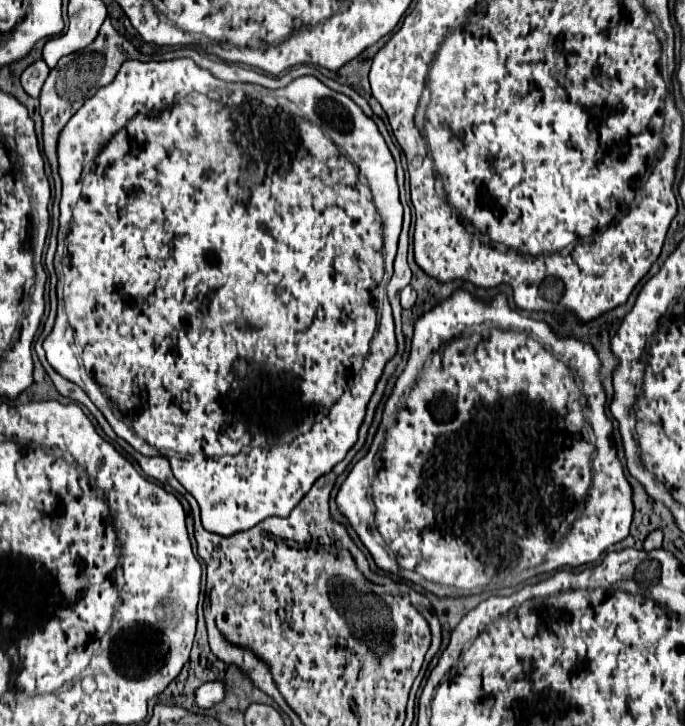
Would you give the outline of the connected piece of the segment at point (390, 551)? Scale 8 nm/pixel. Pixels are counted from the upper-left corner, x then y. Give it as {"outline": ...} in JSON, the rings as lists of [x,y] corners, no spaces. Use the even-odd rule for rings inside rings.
{"outline":[[[458,290],[458,292],[454,292],[454,294],[452,294],[452,296],[450,296],[450,298],[448,298],[448,300],[444,300],[444,302],[440,302],[440,304],[438,304],[438,306],[436,306],[436,308],[434,308],[434,310],[430,310],[430,312],[426,312],[426,314],[424,314],[424,316],[420,316],[420,318],[418,318],[418,320],[416,320],[416,324],[414,324],[414,338],[412,338],[412,352],[410,352],[410,358],[408,358],[408,364],[406,364],[406,368],[404,368],[404,372],[402,372],[402,374],[400,374],[400,375],[399,375],[399,377],[398,377],[398,378],[397,378],[397,381],[396,381],[396,384],[395,384],[395,386],[394,386],[394,389],[393,389],[393,391],[392,391],[392,393],[391,393],[391,394],[390,394],[390,397],[389,397],[389,398],[388,398],[388,399],[387,399],[387,401],[386,401],[386,403],[385,403],[385,406],[384,406],[384,411],[383,411],[383,415],[382,415],[382,421],[381,421],[381,423],[380,423],[380,425],[379,425],[379,428],[378,428],[378,430],[377,430],[377,432],[376,432],[376,434],[375,434],[375,436],[374,436],[374,439],[373,439],[373,442],[372,442],[372,444],[371,444],[371,446],[370,446],[370,449],[369,449],[369,451],[368,451],[368,453],[367,453],[367,454],[366,454],[366,456],[365,456],[365,457],[364,457],[364,458],[362,458],[362,459],[361,459],[361,460],[360,460],[360,461],[358,461],[358,462],[357,462],[357,463],[356,463],[356,465],[355,465],[355,466],[354,466],[354,467],[353,467],[353,469],[352,469],[352,472],[350,472],[350,476],[348,476],[348,478],[346,478],[346,480],[344,480],[344,484],[342,484],[342,488],[340,488],[340,490],[338,490],[338,496],[336,496],[336,502],[338,502],[338,506],[340,506],[340,510],[342,510],[342,514],[344,514],[344,516],[346,516],[346,518],[348,518],[348,520],[350,520],[350,524],[352,524],[352,528],[354,528],[354,530],[356,530],[356,532],[358,532],[358,536],[360,536],[360,540],[362,540],[362,542],[364,542],[364,546],[366,546],[366,548],[368,548],[368,550],[370,550],[370,554],[372,554],[372,558],[374,558],[374,562],[376,562],[376,566],[380,566],[380,568],[384,568],[384,570],[386,570],[386,572],[390,572],[390,573],[392,573],[392,574],[394,574],[394,576],[397,576],[397,575],[399,575],[399,572],[401,572],[401,571],[402,571],[402,570],[403,570],[403,569],[402,569],[402,568],[406,568],[406,571],[407,571],[407,570],[414,570],[414,572],[418,572],[418,574],[422,574],[422,576],[424,576],[424,578],[426,578],[426,580],[434,580],[434,582],[440,582],[440,584],[448,584],[448,586],[446,586],[446,588],[448,588],[448,592],[450,592],[450,594],[452,594],[452,596],[468,596],[468,595],[471,595],[471,594],[476,594],[476,592],[477,592],[477,594],[481,594],[481,593],[482,593],[482,592],[484,592],[484,591],[491,591],[491,590],[493,590],[493,589],[501,589],[501,588],[504,588],[504,587],[513,587],[513,586],[514,586],[514,584],[520,584],[520,576],[522,576],[522,574],[526,574],[526,570],[528,570],[528,568],[536,568],[536,566],[542,566],[542,572],[550,572],[550,570],[558,570],[558,568],[564,568],[564,566],[570,566],[570,568],[578,568],[578,566],[582,566],[582,564],[590,564],[590,562],[596,562],[596,560],[598,560],[598,558],[600,558],[600,554],[602,554],[602,552],[604,552],[604,550],[606,550],[606,548],[610,548],[610,546],[612,546],[612,544],[616,544],[616,542],[620,542],[620,540],[624,540],[624,538],[626,538],[626,536],[628,536],[628,532],[630,532],[630,524],[632,524],[632,514],[634,514],[634,504],[632,504],[632,488],[630,488],[630,484],[628,484],[628,480],[626,480],[626,476],[624,476],[624,470],[622,470],[622,464],[620,464],[620,460],[618,460],[618,458],[616,458],[616,450],[614,450],[614,448],[612,448],[612,422],[610,422],[610,420],[608,420],[608,418],[606,418],[606,412],[604,412],[604,404],[606,404],[606,396],[604,396],[604,390],[602,390],[602,384],[600,384],[600,378],[598,378],[598,370],[600,370],[600,360],[598,360],[598,356],[596,356],[596,350],[594,350],[594,348],[592,348],[592,346],[590,346],[590,344],[584,344],[584,342],[580,342],[580,340],[574,340],[574,338],[558,338],[558,336],[556,336],[556,334],[554,334],[554,332],[552,332],[552,330],[550,330],[550,328],[548,328],[548,326],[546,326],[546,324],[544,324],[544,322],[536,322],[536,320],[530,320],[530,318],[524,318],[524,316],[520,316],[520,314],[518,314],[518,312],[514,312],[514,310],[510,310],[510,306],[508,306],[508,302],[506,302],[506,296],[502,296],[502,294],[498,294],[498,296],[496,296],[496,298],[494,298],[494,302],[490,302],[490,304],[486,304],[486,302],[482,302],[482,300],[476,300],[476,298],[474,298],[474,296],[470,296],[470,294],[468,294],[468,292],[464,292],[464,290]],[[578,386],[580,386],[580,390],[584,390],[584,402],[588,402],[588,410],[584,410],[584,414],[586,414],[586,416],[584,416],[584,414],[582,414],[582,406],[580,406],[580,402],[578,402],[578,394],[580,394],[580,392],[578,392]],[[406,388],[408,388],[408,390],[410,390],[410,388],[412,388],[412,392],[410,392],[410,396],[408,396],[408,398],[406,398],[406,402],[404,402],[404,408],[400,408],[400,402],[401,402],[401,398],[402,398],[402,396],[403,396],[403,395],[404,395],[404,394],[403,394],[403,390],[406,390]],[[584,420],[588,420],[588,422],[590,422],[590,426],[592,426],[592,432],[594,432],[594,442],[592,442],[592,444],[590,444],[590,442],[588,442],[588,440],[586,440],[586,436],[588,436],[588,432],[586,432],[586,428],[584,428]]]}

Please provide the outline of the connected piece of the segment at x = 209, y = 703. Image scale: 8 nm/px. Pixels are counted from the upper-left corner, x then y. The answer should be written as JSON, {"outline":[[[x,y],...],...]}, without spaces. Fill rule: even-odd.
{"outline":[[[206,682],[194,692],[194,702],[198,708],[212,708],[216,702],[224,698],[224,684],[222,682]]]}

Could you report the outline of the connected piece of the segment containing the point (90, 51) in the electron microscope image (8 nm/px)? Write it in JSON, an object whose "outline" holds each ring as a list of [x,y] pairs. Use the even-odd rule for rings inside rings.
{"outline":[[[106,20],[100,28],[100,34],[98,38],[86,46],[84,50],[80,52],[74,52],[74,54],[68,54],[64,58],[60,58],[60,62],[56,64],[54,70],[50,70],[50,76],[46,78],[44,82],[44,88],[42,88],[42,94],[40,94],[40,116],[42,116],[42,122],[44,122],[44,128],[42,128],[42,148],[44,148],[44,154],[48,158],[50,163],[52,177],[54,181],[54,199],[51,210],[51,221],[50,221],[50,236],[47,253],[45,255],[45,267],[48,272],[50,281],[50,312],[44,323],[43,330],[34,343],[34,351],[40,360],[42,366],[46,371],[46,364],[50,364],[46,360],[45,352],[43,349],[43,342],[45,338],[50,334],[54,326],[58,299],[56,295],[56,286],[58,278],[54,268],[54,256],[57,250],[57,234],[59,230],[59,203],[61,198],[62,182],[58,170],[58,158],[56,158],[56,142],[58,142],[58,134],[62,130],[62,126],[76,114],[76,110],[84,104],[84,100],[88,100],[90,96],[96,94],[98,88],[110,84],[114,80],[114,76],[118,74],[122,62],[130,60],[130,58],[140,58],[140,52],[126,40],[122,38],[110,24],[110,20]]]}

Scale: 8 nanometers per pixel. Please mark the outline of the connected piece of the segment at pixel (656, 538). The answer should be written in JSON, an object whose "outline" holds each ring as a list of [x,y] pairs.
{"outline":[[[660,530],[650,532],[650,534],[646,536],[646,540],[644,540],[644,550],[650,552],[650,550],[656,550],[656,548],[660,548],[660,546],[662,546],[662,532],[660,532]]]}

